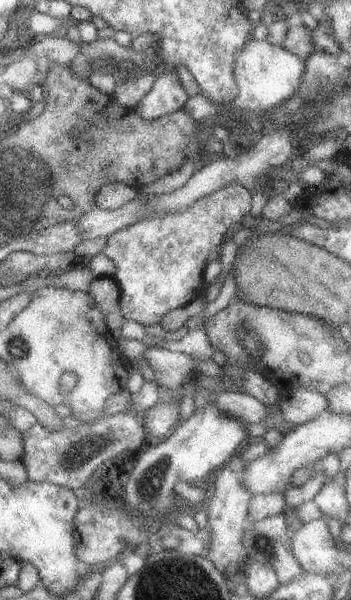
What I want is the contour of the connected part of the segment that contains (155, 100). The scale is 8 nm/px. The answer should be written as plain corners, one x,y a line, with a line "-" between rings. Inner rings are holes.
166,68
157,74
149,91
144,94
140,102
134,105
133,111
146,121
154,120
182,109
186,97
176,71

